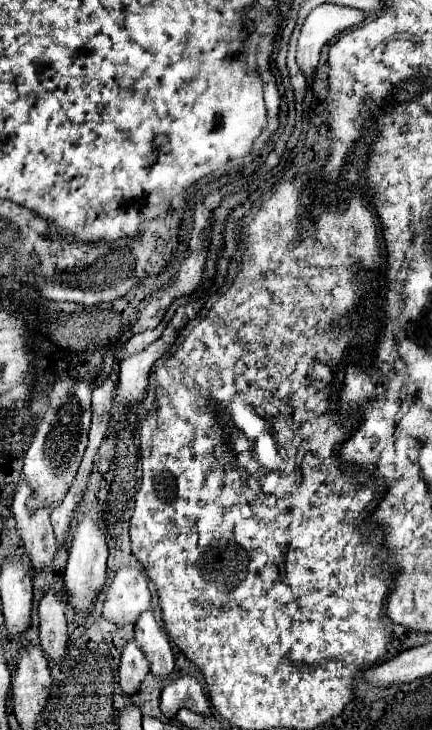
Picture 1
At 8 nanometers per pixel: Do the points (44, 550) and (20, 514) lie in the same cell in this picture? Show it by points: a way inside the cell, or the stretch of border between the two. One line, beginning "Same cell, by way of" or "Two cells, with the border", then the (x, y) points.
Same cell, by way of (34, 533)

